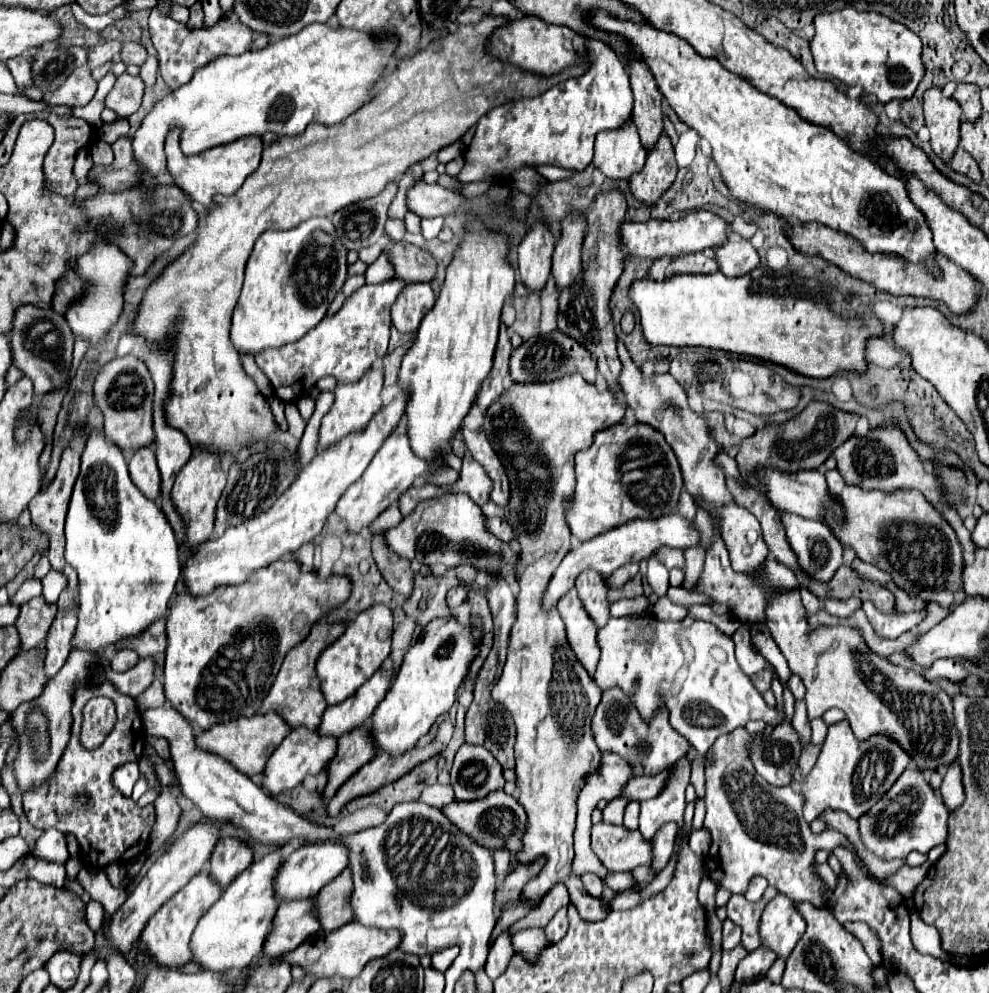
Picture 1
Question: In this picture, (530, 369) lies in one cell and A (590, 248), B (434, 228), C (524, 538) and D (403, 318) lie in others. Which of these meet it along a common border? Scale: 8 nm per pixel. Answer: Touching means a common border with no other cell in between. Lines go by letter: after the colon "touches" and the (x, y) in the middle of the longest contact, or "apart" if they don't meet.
A: touches (581, 346)
B: apart
C: touches (557, 379)
D: apart

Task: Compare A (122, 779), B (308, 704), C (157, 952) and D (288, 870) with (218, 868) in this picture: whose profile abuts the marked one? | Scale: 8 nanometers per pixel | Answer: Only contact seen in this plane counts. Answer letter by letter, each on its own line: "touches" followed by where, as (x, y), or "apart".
A: apart
B: apart
C: touches (214, 878)
D: apart

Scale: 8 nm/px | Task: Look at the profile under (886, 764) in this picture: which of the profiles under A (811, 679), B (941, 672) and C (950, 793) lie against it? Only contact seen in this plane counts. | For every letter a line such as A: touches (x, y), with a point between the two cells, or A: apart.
A: touches (879, 736)
B: apart
C: apart

